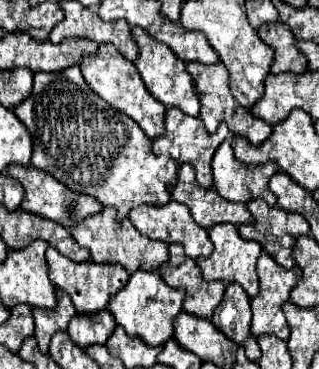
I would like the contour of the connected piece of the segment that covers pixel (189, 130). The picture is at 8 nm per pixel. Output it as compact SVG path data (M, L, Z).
M172 107L172 109L166 111L166 133L164 133L162 137L154 139L154 147L152 147L152 149L154 149L156 155L168 153L178 165L190 163L190 165L196 169L196 179L198 179L198 183L200 183L202 187L210 189L210 187L214 185L210 161L212 161L214 151L218 149L218 145L220 145L226 137L230 137L230 131L228 131L228 127L226 127L224 123L220 123L218 129L216 129L216 133L210 135L210 133L206 133L206 129L204 129L204 125L202 125L202 121L200 121L198 117L190 117L190 115L182 113L180 109L174 109L174 107Z

